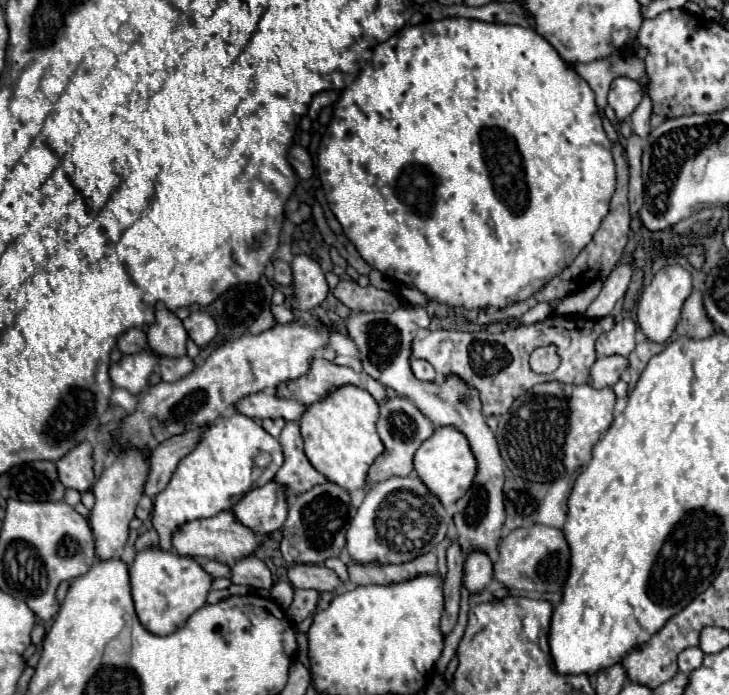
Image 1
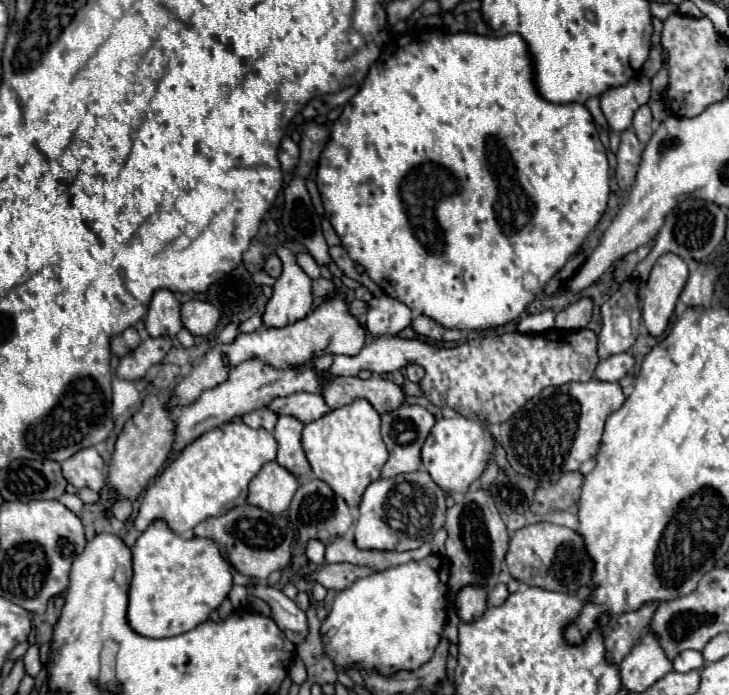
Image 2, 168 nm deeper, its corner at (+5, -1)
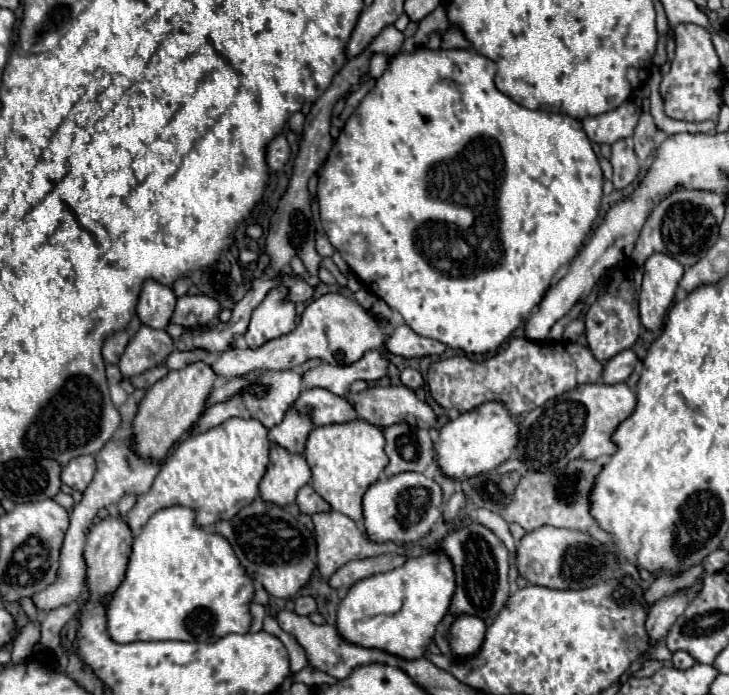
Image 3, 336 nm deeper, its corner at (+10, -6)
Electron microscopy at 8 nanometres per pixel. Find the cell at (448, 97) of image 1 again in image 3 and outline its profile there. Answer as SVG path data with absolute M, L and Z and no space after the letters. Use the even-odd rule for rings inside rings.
M418 48L416 52L392 56L384 74L362 98L360 106L346 120L344 128L334 140L324 168L320 170L316 194L322 228L344 262L360 278L364 288L384 300L390 308L396 308L416 334L438 340L450 348L464 350L466 354L494 352L530 316L530 310L542 300L544 292L552 284L552 278L562 266L570 264L586 240L602 200L602 168L580 122L570 116L544 114L518 106L496 88L494 76L496 62L490 62L490 58L474 50Z

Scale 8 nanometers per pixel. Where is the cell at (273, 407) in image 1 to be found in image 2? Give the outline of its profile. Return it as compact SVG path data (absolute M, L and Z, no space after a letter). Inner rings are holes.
M299 391L299 393L287 395L287 397L277 397L275 401L271 401L269 409L277 415L297 417L303 423L311 423L331 411L329 405L325 403L323 395L307 393L307 391Z

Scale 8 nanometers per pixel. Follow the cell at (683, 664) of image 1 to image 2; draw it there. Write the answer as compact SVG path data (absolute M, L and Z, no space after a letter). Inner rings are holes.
M683 651L673 659L673 669L679 673L687 673L703 667L703 655L699 651Z

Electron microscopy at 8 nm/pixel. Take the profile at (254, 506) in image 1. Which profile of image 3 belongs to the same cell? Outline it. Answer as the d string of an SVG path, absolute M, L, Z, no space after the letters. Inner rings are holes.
M280 446L270 448L270 464L260 480L260 498L276 506L294 504L296 492L308 484L310 466L298 454L290 454Z

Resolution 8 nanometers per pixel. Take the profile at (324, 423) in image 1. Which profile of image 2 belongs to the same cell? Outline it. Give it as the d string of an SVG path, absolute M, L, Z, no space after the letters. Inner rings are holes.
M355 401L355 405L345 405L343 409L335 409L327 413L327 417L307 423L303 429L303 449L315 477L325 481L335 493L339 493L339 497L343 497L349 507L359 507L361 495L367 489L367 485L381 477L381 467L387 461L387 447L383 445L379 427L381 427L379 413L375 413L375 409L367 405L367 401Z

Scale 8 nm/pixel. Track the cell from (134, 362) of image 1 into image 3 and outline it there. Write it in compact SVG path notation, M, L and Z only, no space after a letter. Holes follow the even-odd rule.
M142 326L126 346L126 352L118 362L118 368L122 376L132 378L150 370L152 366L162 364L172 350L174 350L174 342L166 334L166 330L154 330L154 328Z

